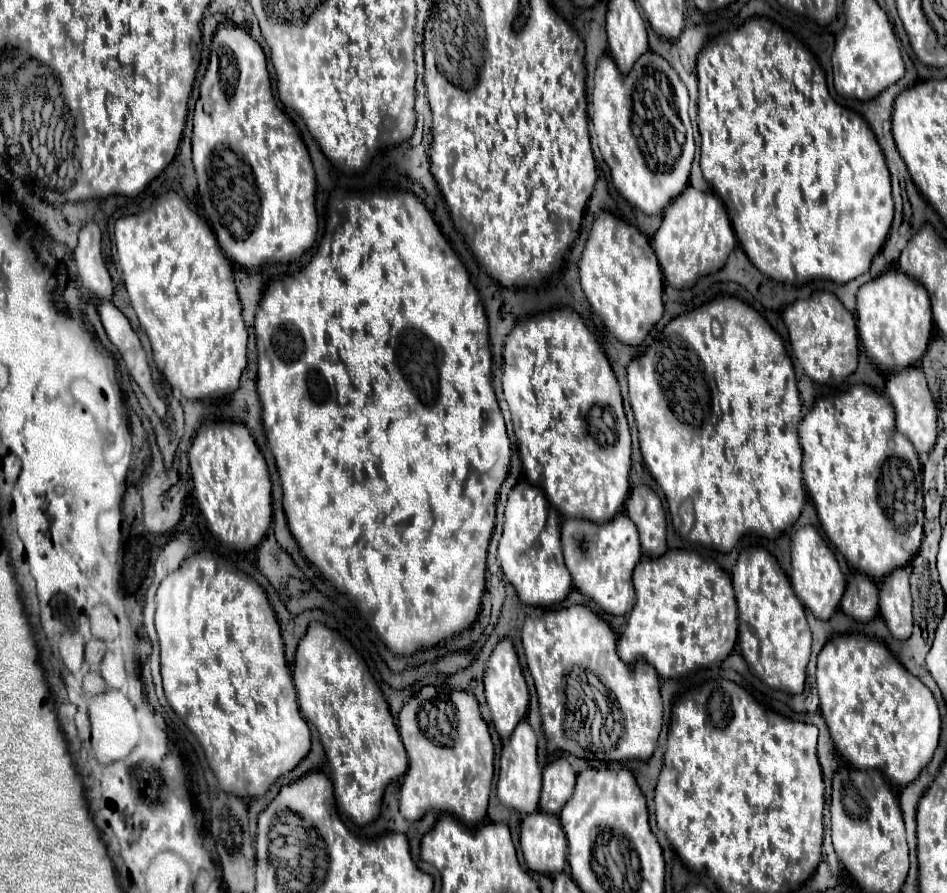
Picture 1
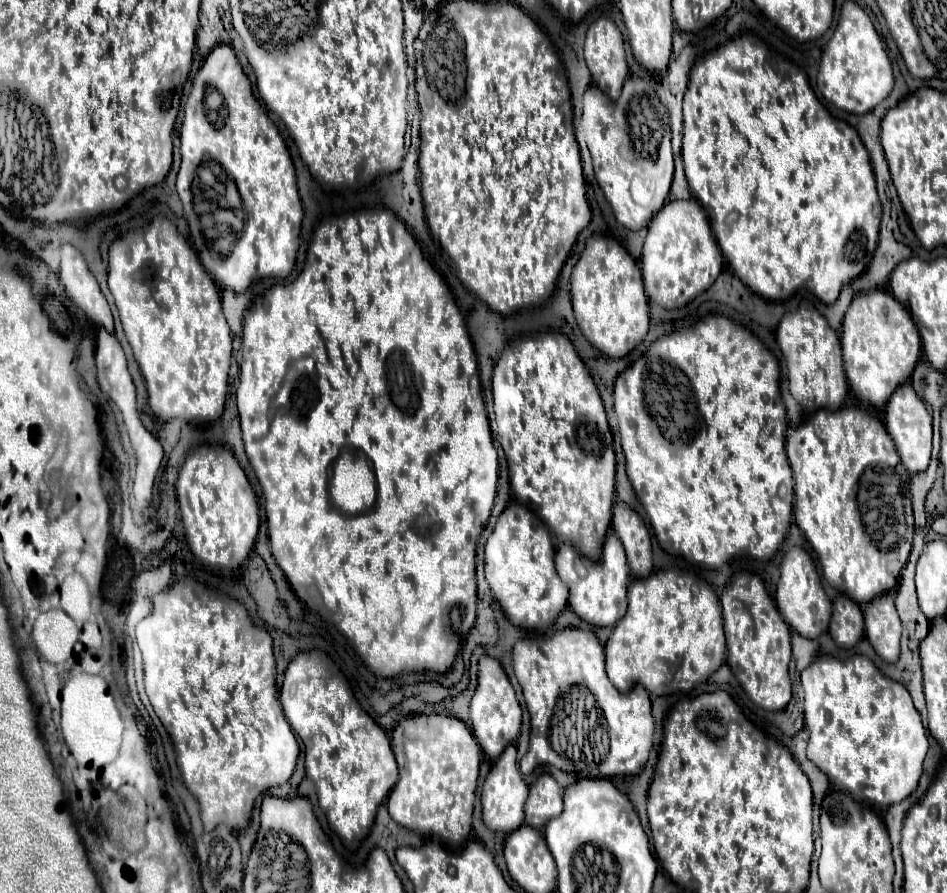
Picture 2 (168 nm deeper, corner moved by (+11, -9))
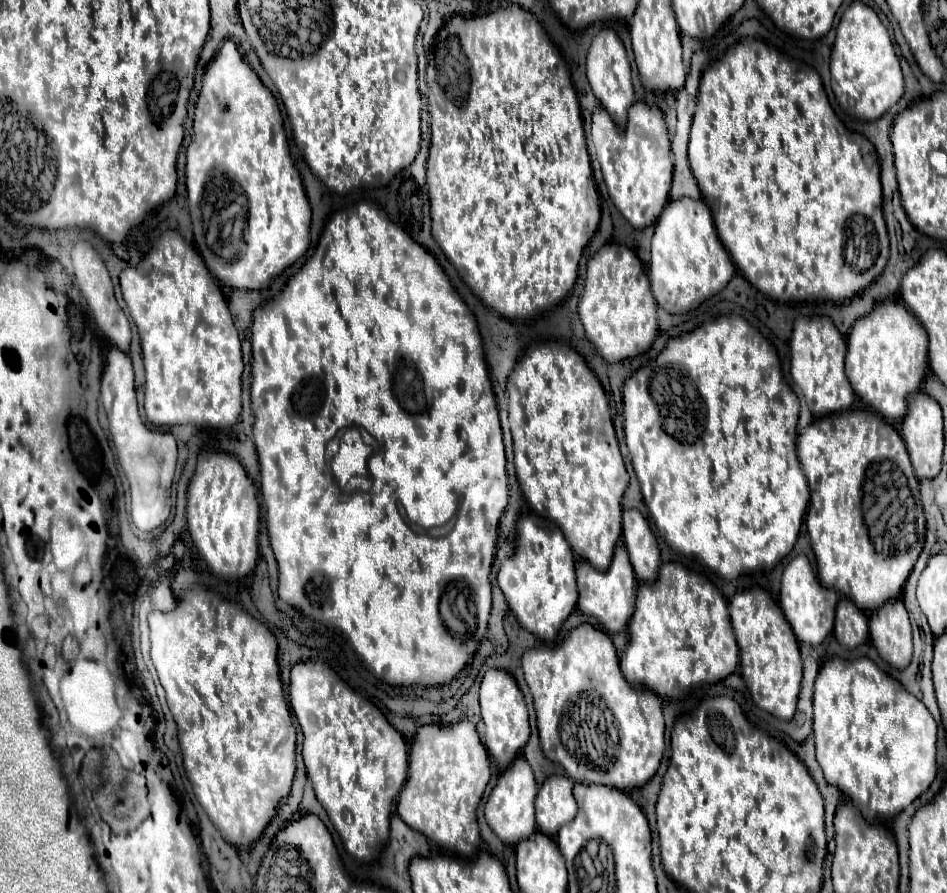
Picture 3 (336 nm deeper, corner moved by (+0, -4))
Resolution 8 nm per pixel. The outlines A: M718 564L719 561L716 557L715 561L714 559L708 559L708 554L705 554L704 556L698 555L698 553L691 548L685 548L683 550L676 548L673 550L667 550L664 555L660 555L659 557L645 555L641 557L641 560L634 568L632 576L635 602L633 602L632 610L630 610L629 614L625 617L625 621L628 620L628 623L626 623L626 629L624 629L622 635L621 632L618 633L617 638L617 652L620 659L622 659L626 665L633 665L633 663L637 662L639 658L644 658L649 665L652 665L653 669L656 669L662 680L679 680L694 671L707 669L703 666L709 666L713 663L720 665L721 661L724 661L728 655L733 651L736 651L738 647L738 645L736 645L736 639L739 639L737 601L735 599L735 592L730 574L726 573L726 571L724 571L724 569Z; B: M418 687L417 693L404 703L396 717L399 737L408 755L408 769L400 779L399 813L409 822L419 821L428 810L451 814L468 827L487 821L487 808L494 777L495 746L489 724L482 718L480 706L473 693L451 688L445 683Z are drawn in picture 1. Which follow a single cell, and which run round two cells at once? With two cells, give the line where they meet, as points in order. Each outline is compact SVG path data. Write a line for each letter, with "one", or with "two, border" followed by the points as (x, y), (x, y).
A: one
B: one

